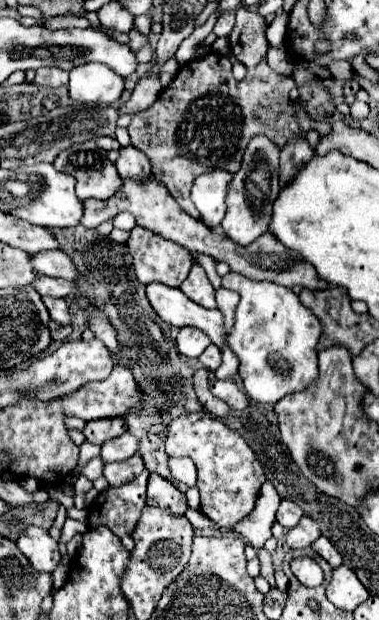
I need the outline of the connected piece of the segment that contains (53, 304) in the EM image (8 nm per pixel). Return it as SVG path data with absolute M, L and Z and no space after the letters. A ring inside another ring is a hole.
M44 295L42 301L44 301L44 305L48 307L50 317L52 317L54 321L58 321L60 325L68 325L68 323L70 323L70 313L68 313L68 307L66 307L66 301L64 301L64 299Z

